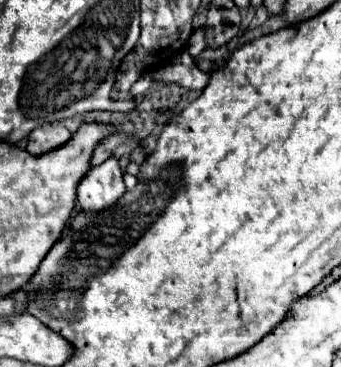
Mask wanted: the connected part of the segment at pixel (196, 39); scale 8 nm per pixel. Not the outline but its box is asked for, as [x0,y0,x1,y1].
[187,29,205,57]

